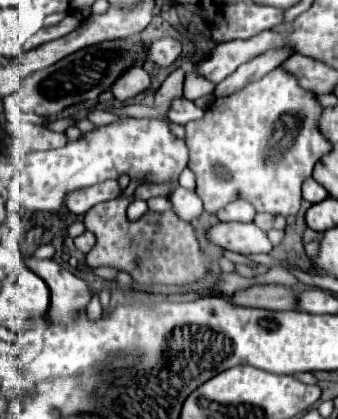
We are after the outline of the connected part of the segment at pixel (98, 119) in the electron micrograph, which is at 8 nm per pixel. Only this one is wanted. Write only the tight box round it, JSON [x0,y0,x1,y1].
[88,109,118,125]

